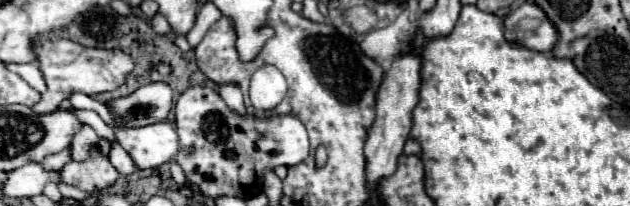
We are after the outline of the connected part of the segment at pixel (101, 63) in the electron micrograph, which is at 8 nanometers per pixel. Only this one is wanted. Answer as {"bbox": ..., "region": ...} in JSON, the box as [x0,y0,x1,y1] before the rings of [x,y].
{"bbox":[33,37,135,115],"region":[[[37,37],[35,41],[37,61],[41,67],[41,73],[45,77],[47,91],[42,94],[41,100],[33,107],[43,111],[43,115],[51,113],[57,105],[67,99],[71,93],[85,93],[85,95],[97,95],[105,91],[113,91],[119,85],[123,85],[129,77],[129,73],[135,69],[135,59],[121,49],[115,51],[99,51],[99,49],[87,49],[79,43],[73,43],[69,39],[59,39],[51,43],[47,37]]]}

